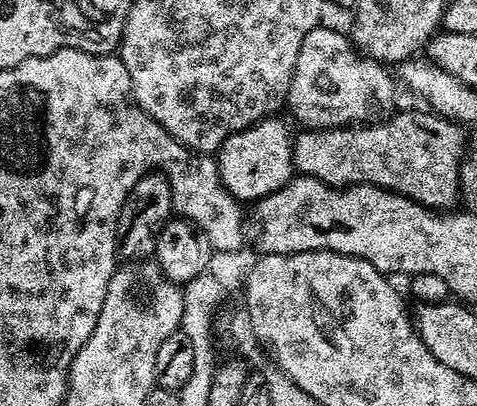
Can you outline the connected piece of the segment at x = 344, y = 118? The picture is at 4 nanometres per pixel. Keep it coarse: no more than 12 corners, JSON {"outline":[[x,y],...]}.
{"outline":[[317,26],[298,50],[287,111],[308,130],[379,122],[389,69]]}

